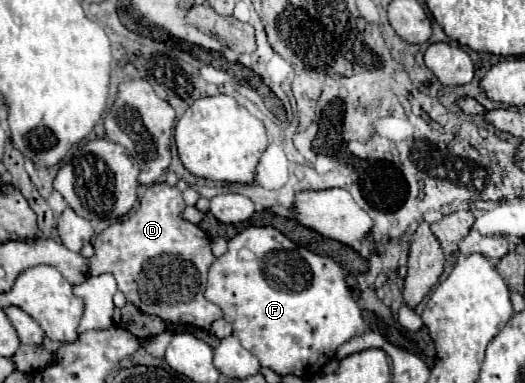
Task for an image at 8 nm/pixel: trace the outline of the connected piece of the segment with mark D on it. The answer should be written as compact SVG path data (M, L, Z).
M164 182L148 186L146 194L140 198L140 208L132 216L110 224L104 232L98 234L94 242L94 256L90 258L90 274L112 274L116 278L118 290L144 314L154 314L166 322L190 324L208 330L214 320L222 318L222 310L204 298L206 274L216 258L212 254L208 234L200 226L182 220L180 214L184 208L186 204L182 200L182 192L176 186L172 188Z

